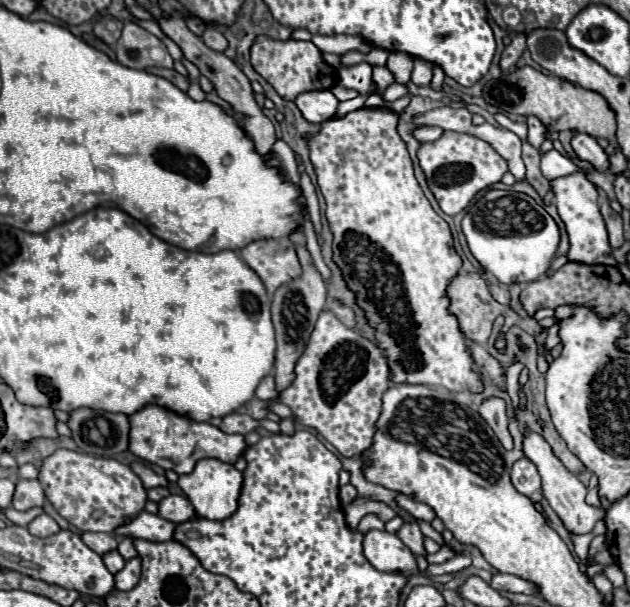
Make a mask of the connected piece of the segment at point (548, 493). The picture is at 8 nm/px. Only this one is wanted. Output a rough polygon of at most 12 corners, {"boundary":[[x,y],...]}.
{"boundary":[[524,432],[524,456],[542,478],[550,508],[570,534],[588,534],[604,518],[586,504],[586,486]]}

